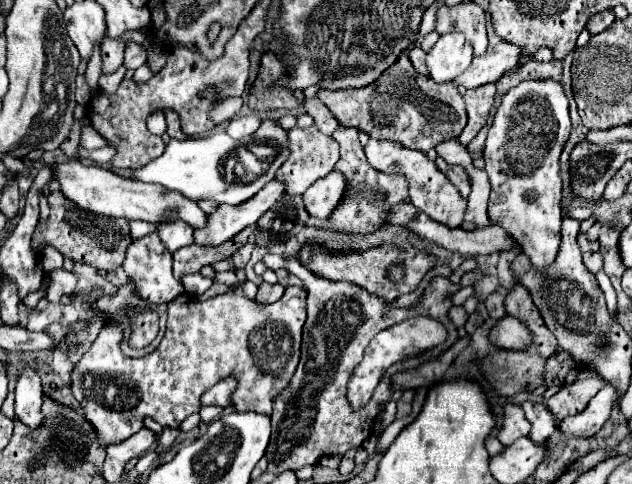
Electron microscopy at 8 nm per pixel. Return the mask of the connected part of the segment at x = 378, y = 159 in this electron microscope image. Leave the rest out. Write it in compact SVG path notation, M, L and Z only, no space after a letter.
M370 138L370 142L366 144L366 158L380 172L406 176L406 180L410 182L410 202L420 212L430 216L432 220L436 220L440 224L448 224L450 228L456 228L456 226L460 226L464 222L468 200L464 196L460 196L456 186L436 168L436 164L432 160L428 160L428 156L424 152L404 148L400 142L372 140Z

